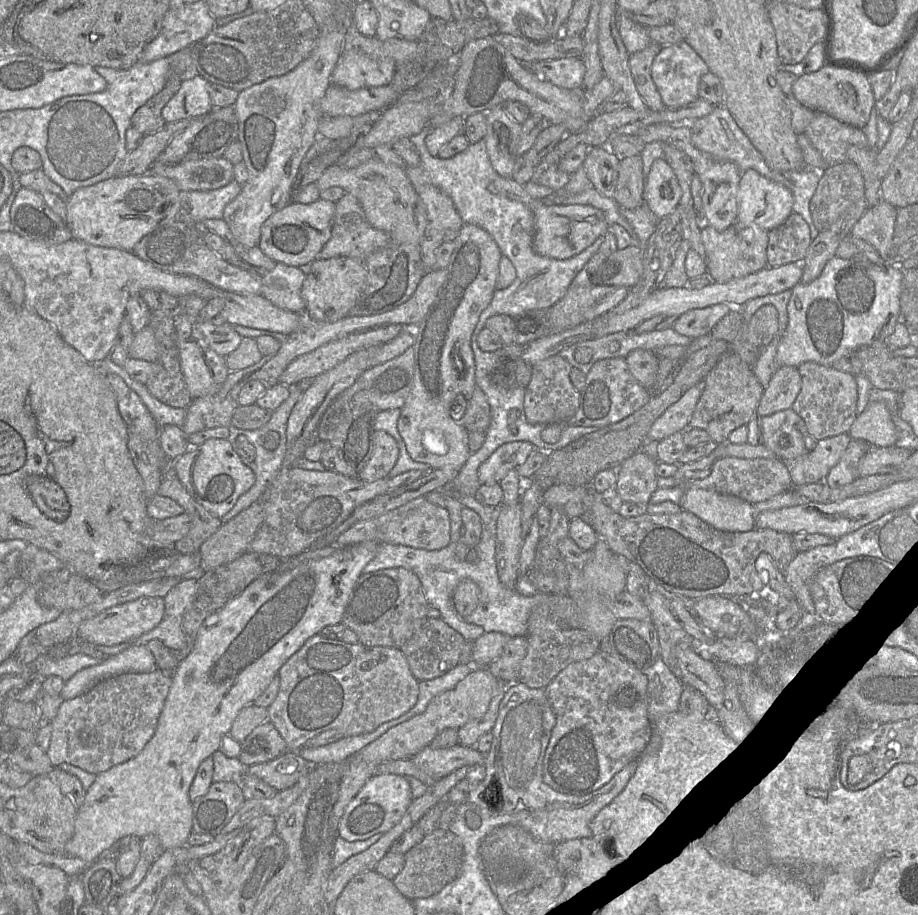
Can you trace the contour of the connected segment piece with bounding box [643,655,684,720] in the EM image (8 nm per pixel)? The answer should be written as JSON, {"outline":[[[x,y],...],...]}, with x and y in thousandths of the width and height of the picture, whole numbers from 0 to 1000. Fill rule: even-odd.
{"outline":[[[720,716],[703,733],[707,741],[707,780],[710,787],[718,781],[741,777],[744,746],[736,740]]]}

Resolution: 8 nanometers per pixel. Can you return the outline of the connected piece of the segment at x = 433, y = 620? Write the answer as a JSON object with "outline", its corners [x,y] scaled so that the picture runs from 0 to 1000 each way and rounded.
{"outline":[[[466,673],[456,680],[448,697],[435,709],[441,717],[450,739],[455,744],[461,744],[479,740],[498,728],[508,702],[508,698],[480,674]]]}

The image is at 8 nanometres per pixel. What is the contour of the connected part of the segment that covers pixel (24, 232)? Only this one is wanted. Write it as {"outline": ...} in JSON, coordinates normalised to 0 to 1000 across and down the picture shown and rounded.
{"outline":[[[24,204],[17,212],[11,227],[12,254],[34,263],[60,268],[80,261],[72,243],[58,232],[46,215],[34,207]]]}

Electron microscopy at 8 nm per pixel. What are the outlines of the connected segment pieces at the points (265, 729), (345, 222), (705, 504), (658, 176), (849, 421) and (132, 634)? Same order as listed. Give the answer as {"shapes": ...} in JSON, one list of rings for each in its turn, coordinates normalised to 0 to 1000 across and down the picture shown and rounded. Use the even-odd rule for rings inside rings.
{"shapes":[[[[295,789],[280,793],[263,811],[259,830],[268,837],[295,832],[314,821],[313,813]]],[[[376,211],[375,214],[366,221],[361,259],[347,275],[345,283],[354,284],[376,280],[397,286],[404,277],[422,269],[424,263],[425,258],[422,254],[407,249],[401,243],[389,216],[381,211]]],[[[748,533],[740,553],[783,580],[812,583],[822,578],[821,552],[796,541]]],[[[721,173],[715,174],[702,196],[700,217],[717,239],[733,233],[743,214],[743,207],[730,180]]],[[[876,396],[868,404],[873,412],[873,426],[863,448],[875,458],[880,472],[891,482],[925,473],[935,455],[931,411],[888,396]]],[[[156,652],[113,667],[107,672],[88,681],[83,696],[99,704],[125,706],[144,702],[154,694],[168,687],[178,677],[180,658],[176,652]]]]}

